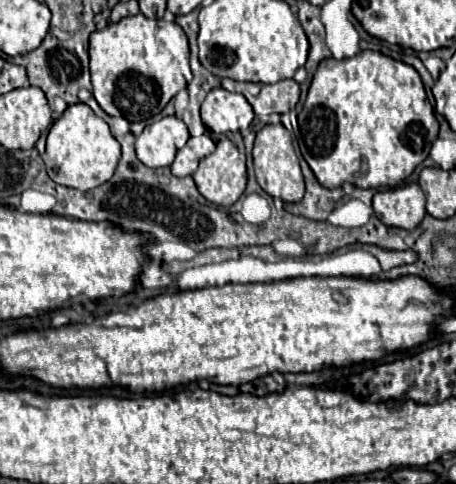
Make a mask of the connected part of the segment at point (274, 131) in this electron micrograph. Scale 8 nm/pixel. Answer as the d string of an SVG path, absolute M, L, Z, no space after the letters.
M264 125L256 133L252 157L254 157L254 169L256 169L258 185L270 197L280 197L282 201L288 201L288 203L298 203L302 199L302 195L304 195L304 177L302 177L302 171L300 171L298 157L294 153L292 137L290 137L290 133L286 131L284 125Z

